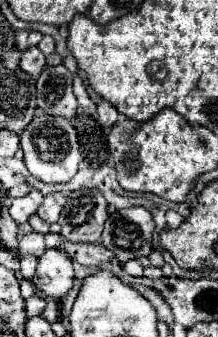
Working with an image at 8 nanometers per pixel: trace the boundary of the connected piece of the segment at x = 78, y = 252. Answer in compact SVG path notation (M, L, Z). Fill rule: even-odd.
M62 239L62 249L68 253L70 259L82 263L82 265L98 265L102 261L110 261L114 255L110 253L110 249L106 249L104 245L80 245L80 243L72 243L68 239Z

